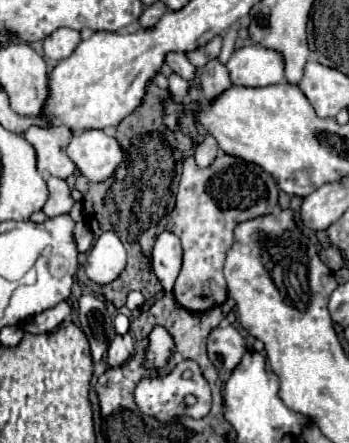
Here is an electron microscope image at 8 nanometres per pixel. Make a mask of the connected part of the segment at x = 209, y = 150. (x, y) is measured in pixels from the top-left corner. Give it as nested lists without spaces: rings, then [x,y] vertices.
[[[207,135],[195,151],[195,161],[199,167],[209,167],[217,155],[219,155],[219,145],[215,143],[215,139],[211,135]]]

